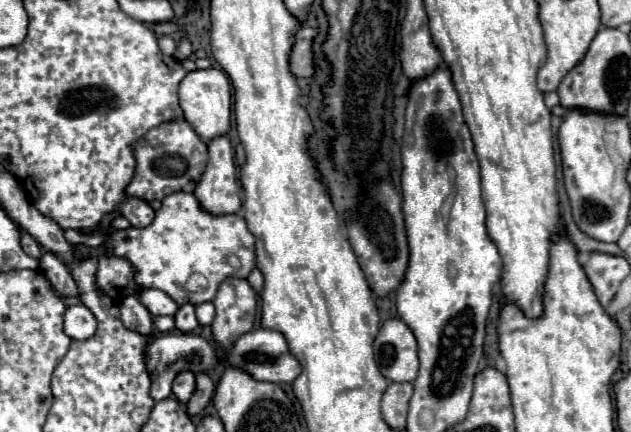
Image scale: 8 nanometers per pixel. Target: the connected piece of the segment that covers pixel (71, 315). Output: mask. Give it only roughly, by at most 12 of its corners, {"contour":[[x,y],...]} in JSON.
{"contour":[[84,306],[66,310],[64,332],[72,340],[88,340],[96,318]]}

